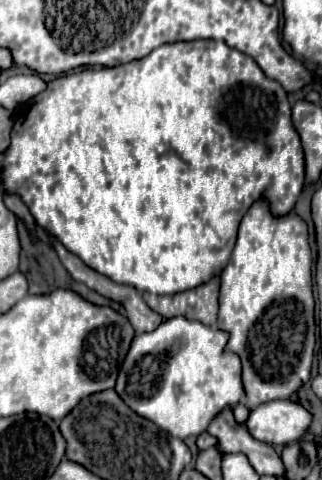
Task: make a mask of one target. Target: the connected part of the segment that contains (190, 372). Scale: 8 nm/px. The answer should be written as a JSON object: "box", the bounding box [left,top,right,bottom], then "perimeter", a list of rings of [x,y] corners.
{"box":[117,316,243,438],"perimeter":[[[183,316],[165,320],[157,330],[139,334],[119,370],[117,394],[143,418],[169,430],[175,438],[199,436],[221,406],[233,408],[243,398],[241,362],[225,352],[229,334]]]}

